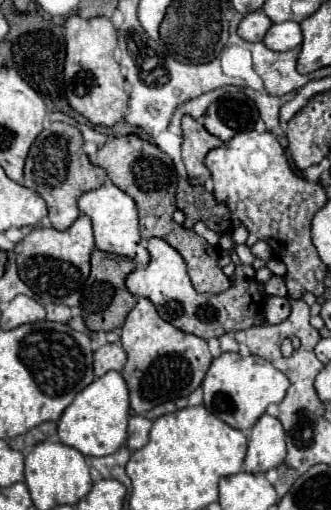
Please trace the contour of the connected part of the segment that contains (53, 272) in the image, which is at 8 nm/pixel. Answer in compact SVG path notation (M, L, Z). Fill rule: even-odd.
M80 215L68 229L32 229L16 245L16 263L20 279L36 293L40 303L60 303L74 307L80 303L80 291L90 273L90 258L94 250L92 221Z

